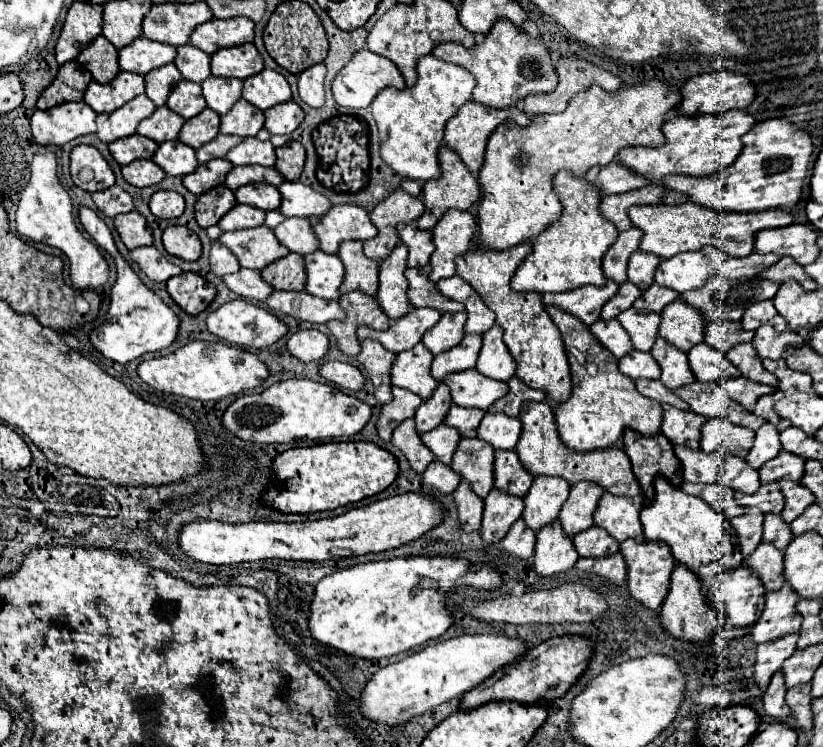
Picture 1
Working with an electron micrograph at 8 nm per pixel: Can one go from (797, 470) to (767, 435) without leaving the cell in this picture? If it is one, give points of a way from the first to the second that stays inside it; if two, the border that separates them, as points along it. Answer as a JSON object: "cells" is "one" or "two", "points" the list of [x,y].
{"cells":"two","points":[[758,471],[762,466],[764,466],[764,464],[767,464],[770,460],[776,458],[776,456],[778,456],[778,454],[783,449]]}

